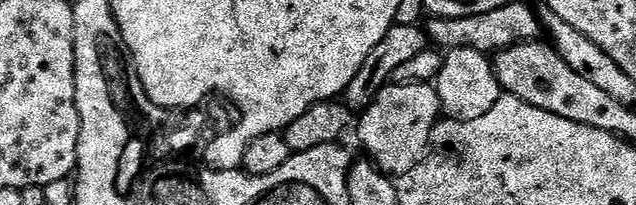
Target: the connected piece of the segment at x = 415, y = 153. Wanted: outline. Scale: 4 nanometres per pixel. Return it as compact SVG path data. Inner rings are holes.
M434 83L396 84L382 88L373 98L370 106L357 120L359 140L363 143L366 155L380 172L392 178L404 176L423 159L432 143L431 131L440 119L439 95Z

